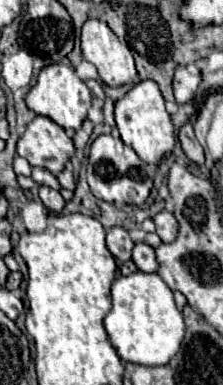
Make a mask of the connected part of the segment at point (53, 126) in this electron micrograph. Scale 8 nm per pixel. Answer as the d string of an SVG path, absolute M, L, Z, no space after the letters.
M38 115L26 125L24 135L18 139L16 153L32 167L48 169L58 177L74 155L74 143L58 123Z

